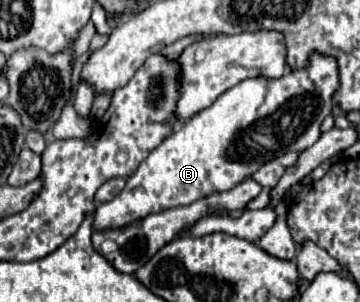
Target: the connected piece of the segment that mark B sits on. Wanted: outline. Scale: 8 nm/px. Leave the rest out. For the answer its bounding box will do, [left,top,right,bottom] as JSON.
[93,53,339,229]

